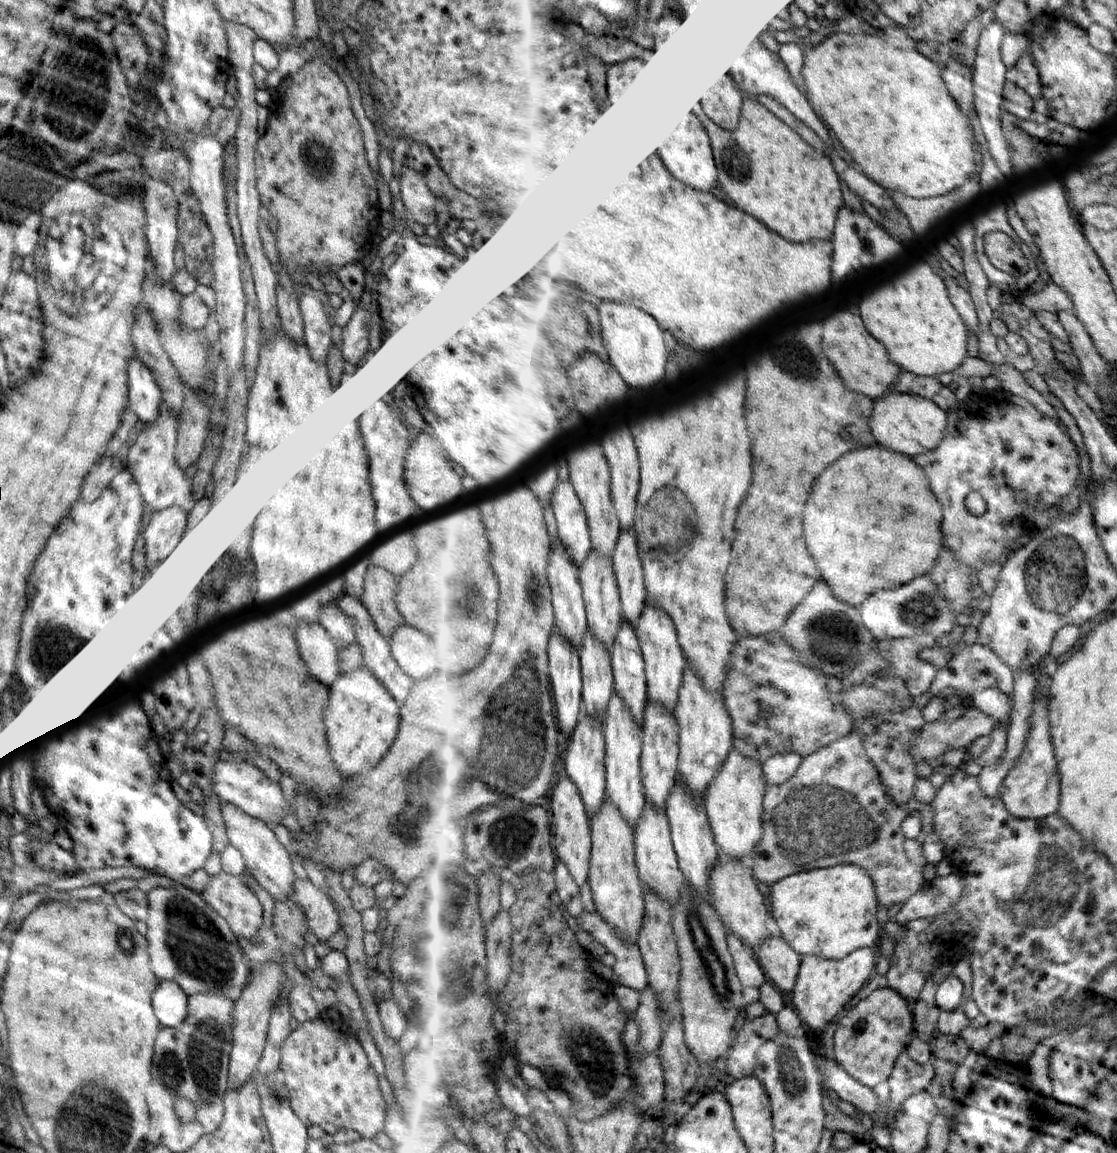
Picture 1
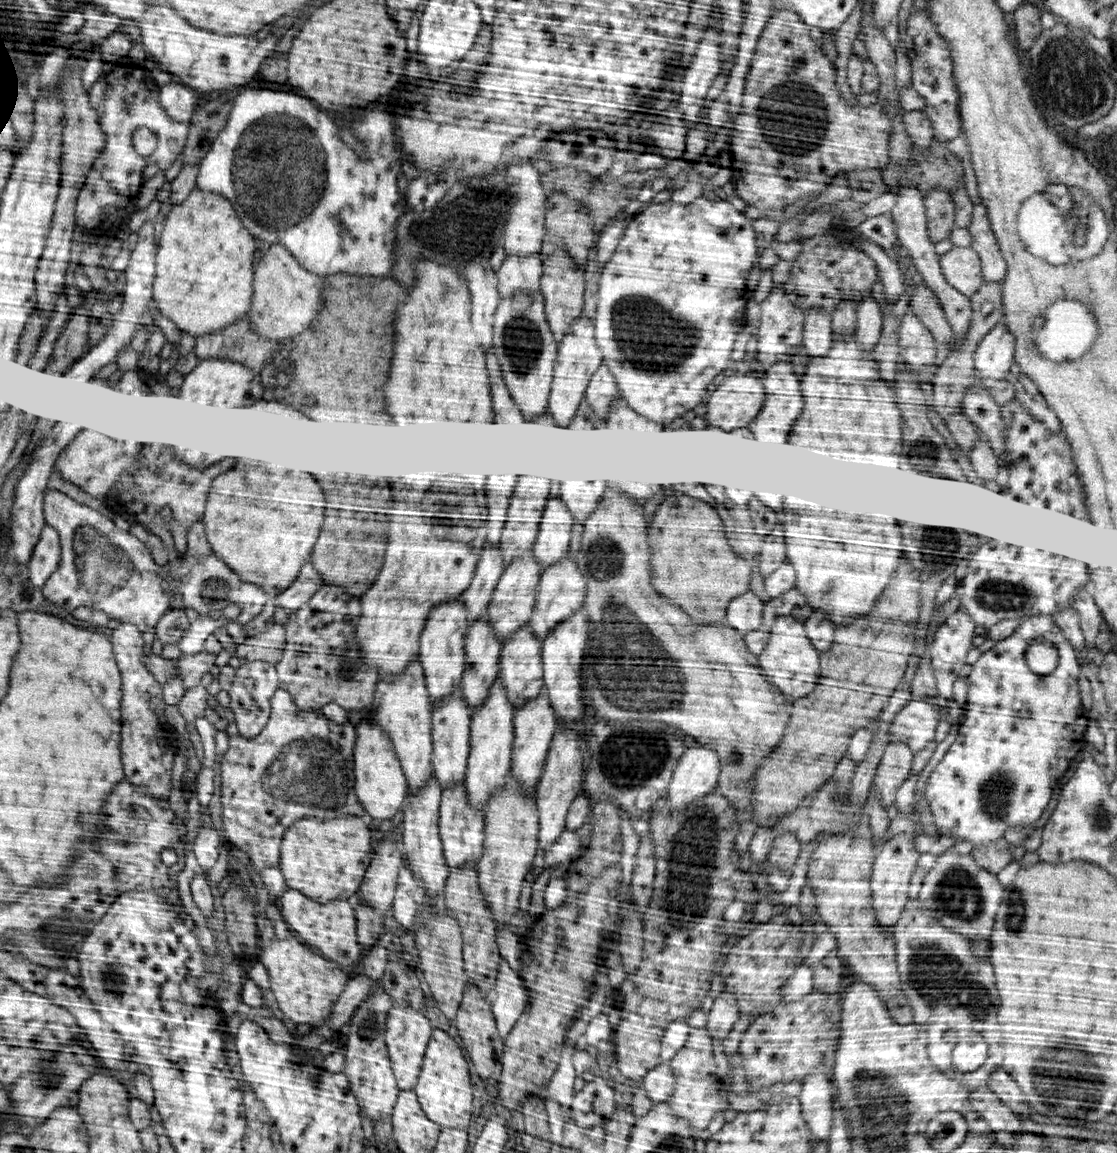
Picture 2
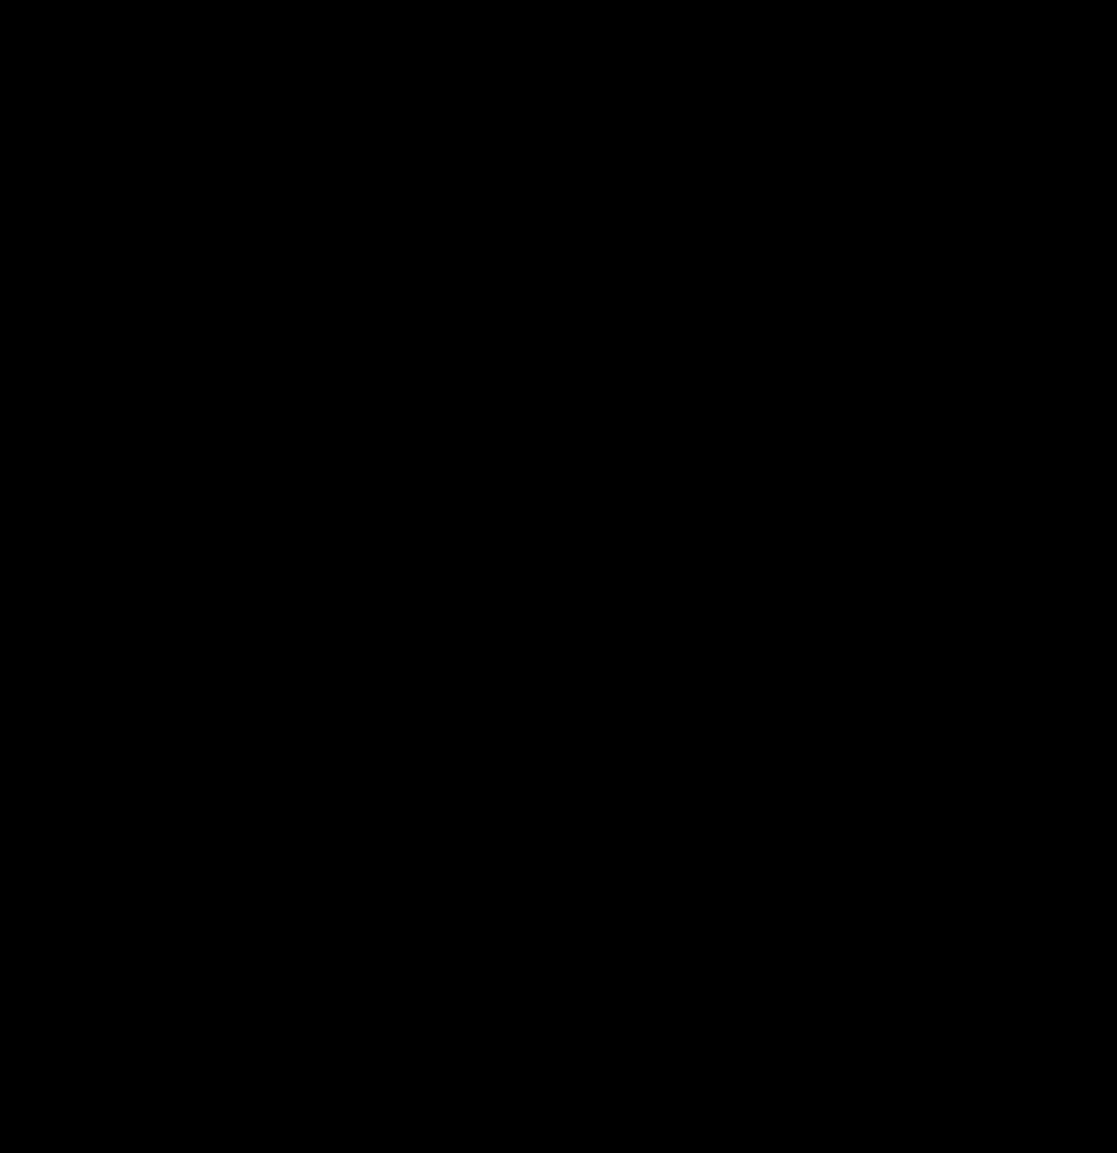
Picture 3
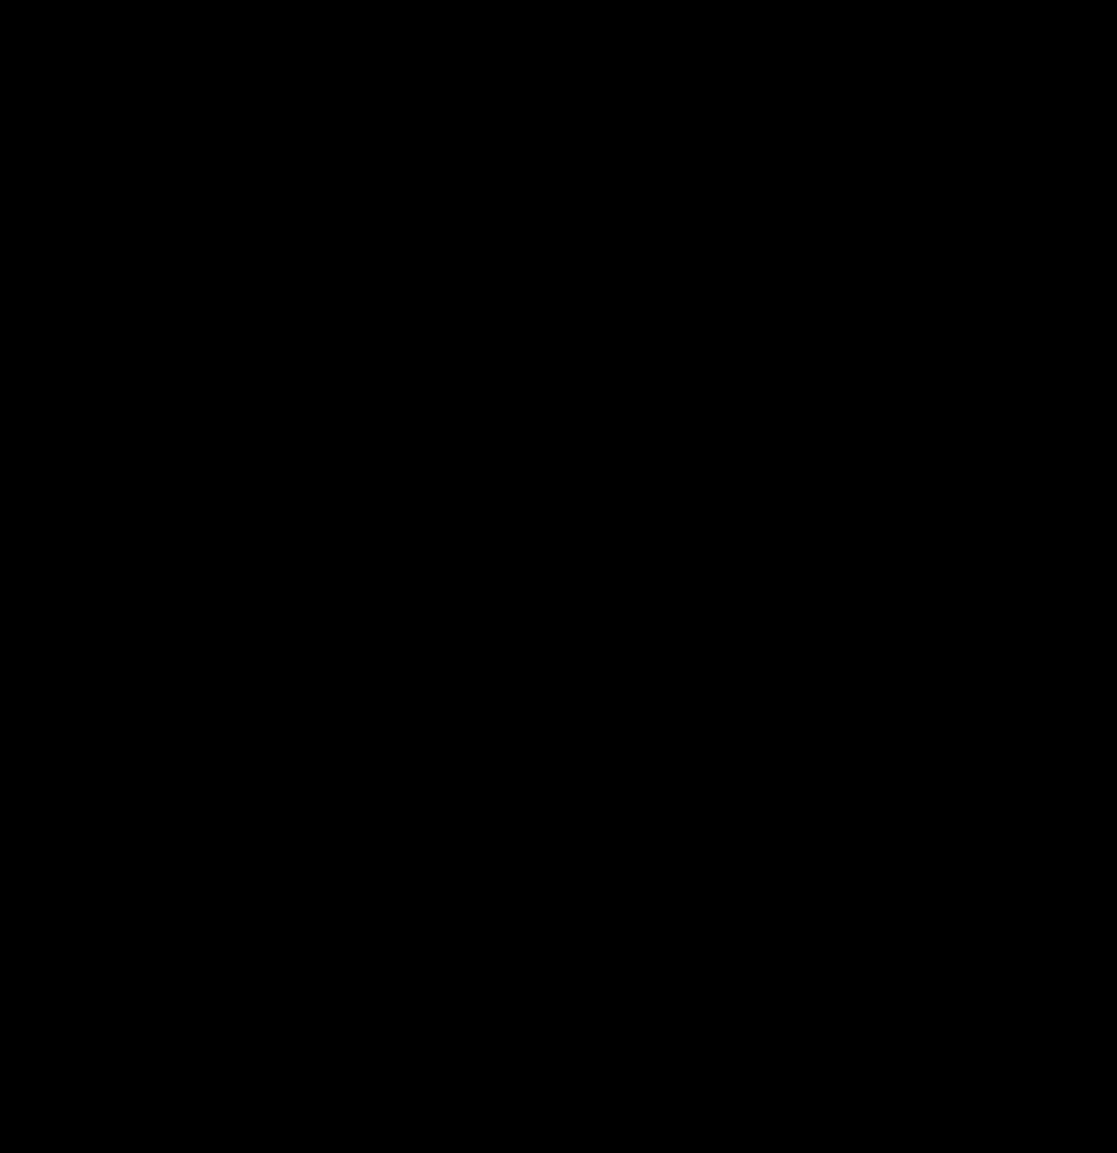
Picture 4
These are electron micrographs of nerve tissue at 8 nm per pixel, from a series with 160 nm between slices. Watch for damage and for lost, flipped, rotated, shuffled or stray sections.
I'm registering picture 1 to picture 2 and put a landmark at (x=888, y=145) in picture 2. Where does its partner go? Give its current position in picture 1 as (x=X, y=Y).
(x=235, y=177)

